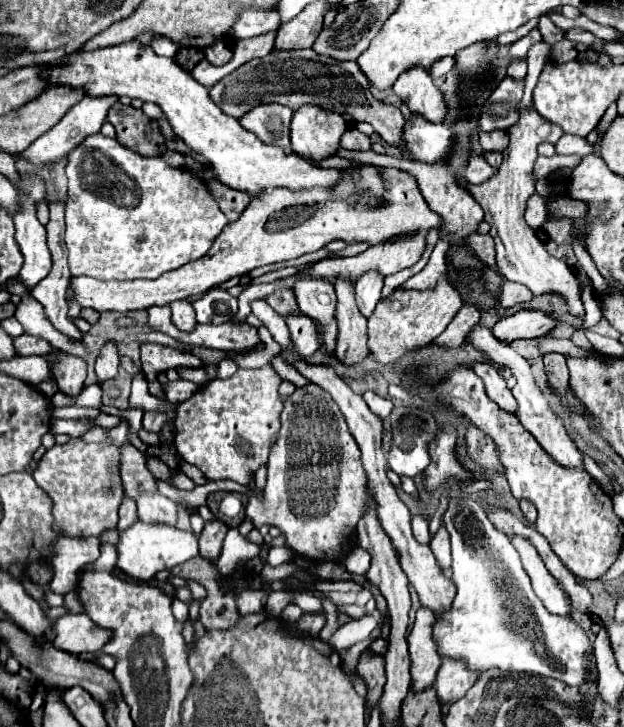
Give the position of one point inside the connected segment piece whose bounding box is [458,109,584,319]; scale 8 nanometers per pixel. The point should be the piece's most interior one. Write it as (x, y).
(520, 256)

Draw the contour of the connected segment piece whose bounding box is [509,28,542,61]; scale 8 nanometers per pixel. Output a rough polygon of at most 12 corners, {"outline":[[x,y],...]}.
{"outline":[[538,28],[514,42],[510,61],[526,59],[532,45],[542,41]]}

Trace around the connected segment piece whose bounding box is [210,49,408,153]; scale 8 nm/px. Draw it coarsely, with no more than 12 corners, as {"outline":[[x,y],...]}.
{"outline":[[280,51],[210,89],[234,119],[260,103],[316,105],[402,147],[400,109],[354,61]]}

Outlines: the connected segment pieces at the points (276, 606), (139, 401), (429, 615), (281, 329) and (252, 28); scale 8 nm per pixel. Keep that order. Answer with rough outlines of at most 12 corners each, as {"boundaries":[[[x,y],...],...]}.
{"boundaries":[[[270,593],[266,611],[280,617],[294,603],[290,593]],[[142,373],[132,379],[130,407],[142,411],[166,411],[172,403],[148,393]],[[416,613],[408,637],[410,687],[430,687],[440,667],[434,613]],[[254,301],[252,313],[268,327],[282,349],[290,349],[288,325],[266,301]],[[278,7],[246,9],[228,35],[234,41],[278,31]]]}

